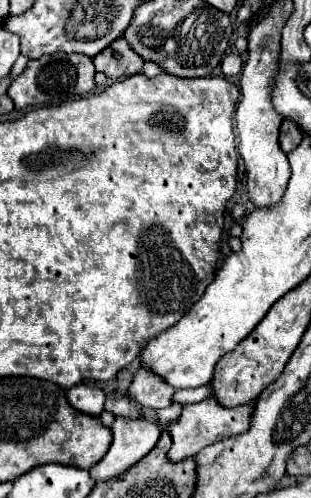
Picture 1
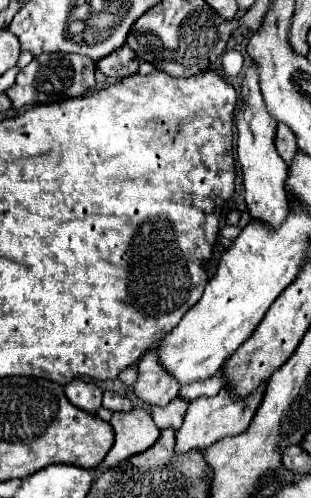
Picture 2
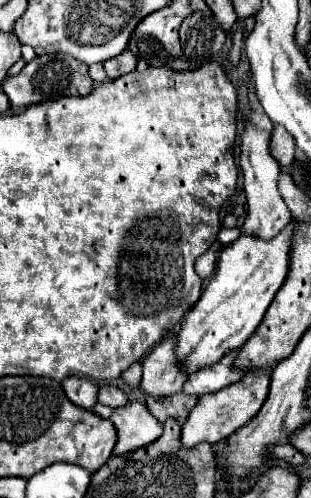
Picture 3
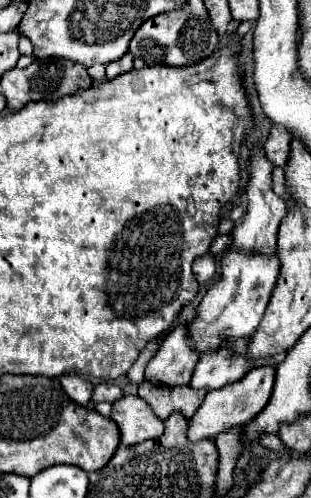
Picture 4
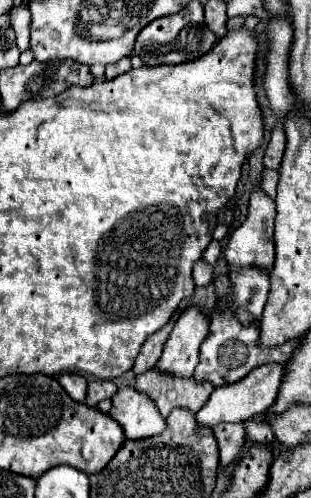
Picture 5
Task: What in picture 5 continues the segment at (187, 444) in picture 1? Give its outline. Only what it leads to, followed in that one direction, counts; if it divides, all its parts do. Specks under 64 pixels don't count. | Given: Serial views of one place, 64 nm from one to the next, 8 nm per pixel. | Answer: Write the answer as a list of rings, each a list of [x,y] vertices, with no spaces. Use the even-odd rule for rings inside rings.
[[[264,364],[254,368],[244,380],[238,380],[236,384],[214,388],[208,402],[200,408],[200,412],[196,412],[198,426],[214,428],[220,422],[244,422],[244,420],[252,420],[256,414],[266,412],[270,404],[276,400],[276,392],[282,382],[282,376],[284,376],[282,364]]]

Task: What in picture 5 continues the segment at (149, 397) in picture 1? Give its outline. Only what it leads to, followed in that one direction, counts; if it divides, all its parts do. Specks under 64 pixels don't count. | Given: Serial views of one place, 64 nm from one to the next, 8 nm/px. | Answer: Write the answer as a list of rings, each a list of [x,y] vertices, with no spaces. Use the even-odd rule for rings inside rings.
[[[190,308],[180,314],[154,368],[178,378],[192,378],[198,364],[200,344],[208,336],[208,326],[208,316],[198,308]]]

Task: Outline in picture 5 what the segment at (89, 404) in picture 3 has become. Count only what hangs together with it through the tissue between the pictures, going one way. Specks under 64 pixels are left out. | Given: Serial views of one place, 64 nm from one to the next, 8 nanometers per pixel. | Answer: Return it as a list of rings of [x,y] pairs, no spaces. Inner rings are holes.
[[[60,374],[58,382],[62,384],[62,388],[68,392],[68,396],[76,402],[84,402],[86,398],[86,390],[88,390],[88,380],[86,376],[80,374]]]

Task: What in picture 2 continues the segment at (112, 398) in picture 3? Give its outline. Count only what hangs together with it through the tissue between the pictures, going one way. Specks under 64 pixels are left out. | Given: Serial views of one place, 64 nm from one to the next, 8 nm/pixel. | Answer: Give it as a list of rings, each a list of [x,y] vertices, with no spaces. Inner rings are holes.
[[[104,392],[102,406],[112,410],[112,412],[128,412],[128,410],[134,408],[134,404],[128,398],[124,398],[120,394],[114,394],[114,392]]]

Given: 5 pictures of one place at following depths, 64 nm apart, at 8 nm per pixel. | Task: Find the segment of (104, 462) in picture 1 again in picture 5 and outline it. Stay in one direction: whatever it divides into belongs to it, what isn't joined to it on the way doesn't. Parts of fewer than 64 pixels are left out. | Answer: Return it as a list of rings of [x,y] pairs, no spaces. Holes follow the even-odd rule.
[[[120,388],[112,396],[110,416],[122,426],[126,440],[142,440],[162,434],[166,420],[160,416],[156,404],[134,388]]]

